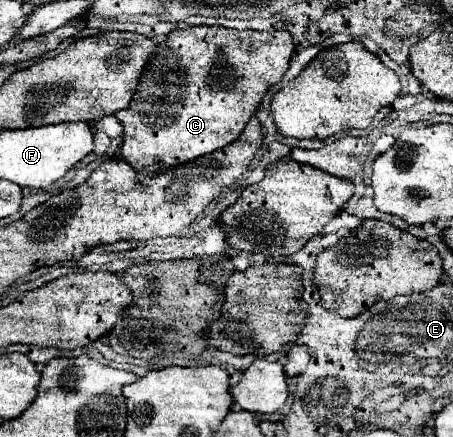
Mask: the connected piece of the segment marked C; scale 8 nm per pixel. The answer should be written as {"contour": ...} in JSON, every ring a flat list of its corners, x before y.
{"contour":[[222,26,172,30,144,66,130,106,114,116,124,128,120,158,150,176,220,150,242,134,264,94,288,70,294,52,286,30,256,32]]}

